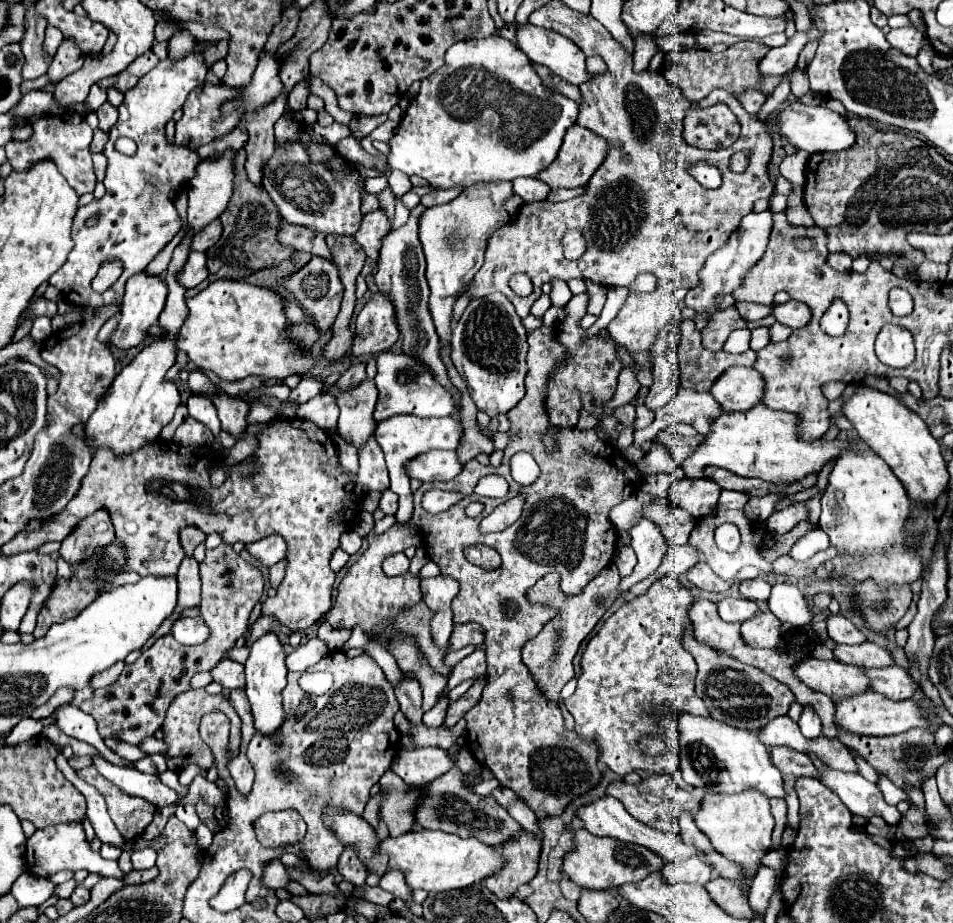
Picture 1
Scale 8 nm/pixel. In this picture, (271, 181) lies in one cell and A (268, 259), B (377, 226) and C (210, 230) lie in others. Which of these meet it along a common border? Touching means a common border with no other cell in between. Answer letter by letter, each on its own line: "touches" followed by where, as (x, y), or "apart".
A: touches (272, 200)
B: touches (359, 225)
C: apart

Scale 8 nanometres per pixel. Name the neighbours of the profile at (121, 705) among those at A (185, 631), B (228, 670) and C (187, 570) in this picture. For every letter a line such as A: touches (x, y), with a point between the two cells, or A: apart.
A: touches (204, 640)
B: touches (217, 663)
C: touches (201, 585)

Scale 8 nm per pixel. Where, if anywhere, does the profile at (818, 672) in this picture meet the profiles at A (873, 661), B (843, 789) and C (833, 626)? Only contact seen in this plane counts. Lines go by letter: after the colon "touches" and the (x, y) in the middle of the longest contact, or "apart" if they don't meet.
A: touches (848, 664)
B: apart
C: apart

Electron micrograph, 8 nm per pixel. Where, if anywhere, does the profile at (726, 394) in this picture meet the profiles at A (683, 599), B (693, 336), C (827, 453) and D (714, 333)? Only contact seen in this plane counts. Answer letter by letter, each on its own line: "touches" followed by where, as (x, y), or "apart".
A: apart
B: touches (724, 371)
C: touches (741, 411)
D: apart

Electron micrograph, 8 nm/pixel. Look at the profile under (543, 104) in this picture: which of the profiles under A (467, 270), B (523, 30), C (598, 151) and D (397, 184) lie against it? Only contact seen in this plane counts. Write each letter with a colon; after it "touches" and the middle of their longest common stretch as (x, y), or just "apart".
A: touches (488, 182)
B: touches (523, 52)
C: touches (549, 165)
D: touches (402, 171)

